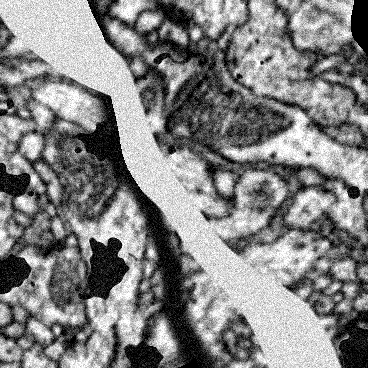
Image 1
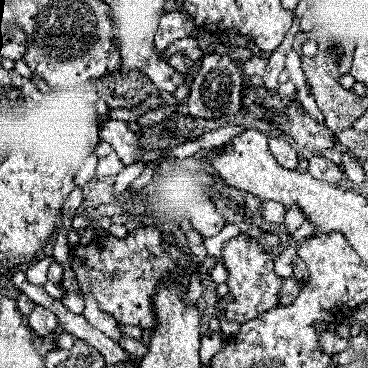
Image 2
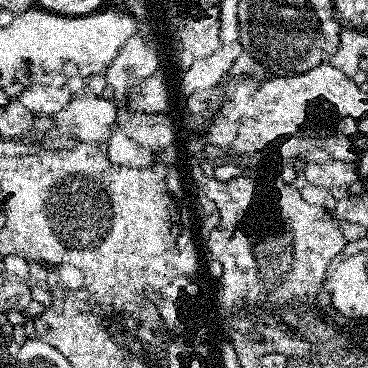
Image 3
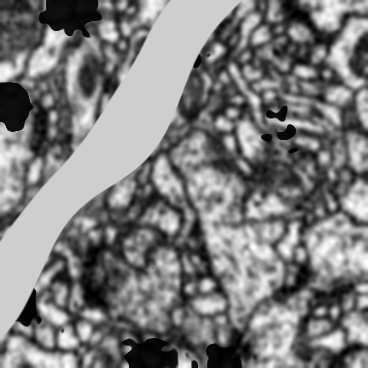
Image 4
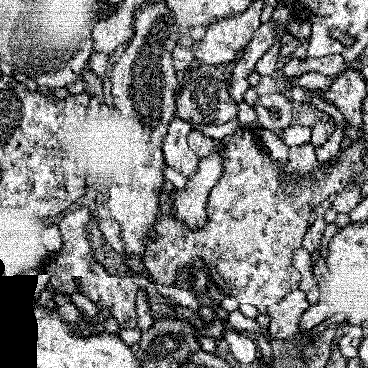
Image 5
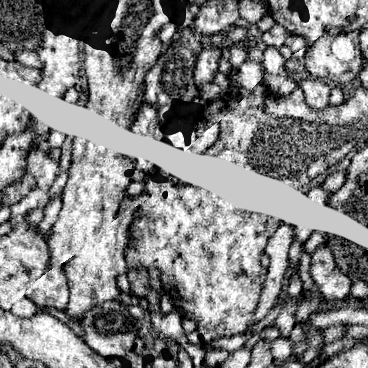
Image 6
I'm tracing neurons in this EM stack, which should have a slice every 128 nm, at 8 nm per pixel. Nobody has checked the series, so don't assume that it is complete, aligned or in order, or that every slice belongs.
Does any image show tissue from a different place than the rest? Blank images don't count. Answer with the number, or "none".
3

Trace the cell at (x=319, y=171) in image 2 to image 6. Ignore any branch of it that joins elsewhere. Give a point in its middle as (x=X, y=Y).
(x=317, y=91)

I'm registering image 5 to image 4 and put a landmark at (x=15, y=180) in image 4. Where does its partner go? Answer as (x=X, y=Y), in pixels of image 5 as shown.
(x=63, y=199)

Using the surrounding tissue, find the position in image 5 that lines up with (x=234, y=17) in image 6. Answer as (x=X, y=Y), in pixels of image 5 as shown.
(x=253, y=36)

